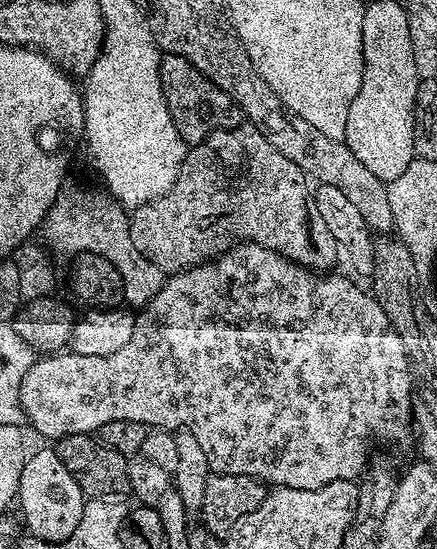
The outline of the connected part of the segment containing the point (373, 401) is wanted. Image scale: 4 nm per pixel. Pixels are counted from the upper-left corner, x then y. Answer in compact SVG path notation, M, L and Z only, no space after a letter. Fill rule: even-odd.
M237 243L218 257L212 258L211 261L203 261L200 265L194 266L192 269L181 269L179 273L171 274L165 280L164 286L158 291L158 295L154 295L154 299L150 299L150 303L146 303L135 314L136 322L134 323L134 335L130 335L130 343L126 343L126 347L121 347L119 351L114 351L114 355L106 355L99 357L98 355L78 355L71 351L57 351L51 355L41 356L35 360L34 364L26 372L25 378L22 379L19 399L22 408L24 408L24 416L27 424L32 424L38 432L44 437L52 437L51 439L59 439L62 437L73 437L74 435L95 434L104 424L112 423L115 420L130 420L131 423L144 424L153 429L167 429L169 431L183 431L194 435L198 439L199 446L202 447L203 454L212 473L225 473L226 475L246 475L264 482L268 487L283 487L285 489L317 489L318 487L326 487L335 481L356 481L363 474L366 468L366 462L369 460L370 453L367 453L368 444L371 441L381 441L384 445L404 445L413 440L414 437L414 400L412 401L412 373L414 377L414 366L408 360L408 352L406 347L402 347L402 339L398 339L398 331L394 331L394 327L390 323L390 319L386 319L386 311L382 311L382 307L376 302L376 298L372 296L367 288L364 289L351 276L348 277L328 277L332 275L321 275L319 272L305 269L303 265L296 264L295 261L289 261L283 257L281 253L275 253L273 249L267 249L261 245L253 245L251 243Z

